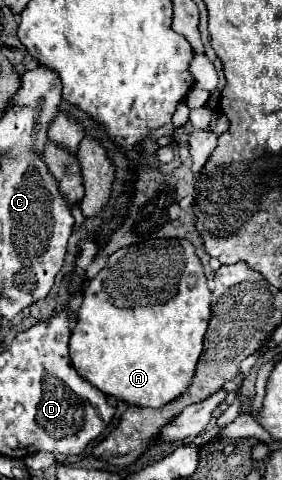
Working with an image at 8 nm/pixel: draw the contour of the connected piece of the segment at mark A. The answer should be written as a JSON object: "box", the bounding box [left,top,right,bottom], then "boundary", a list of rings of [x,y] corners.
{"box":[69,238,211,408],"boundary":[[[161,238],[125,246],[107,258],[107,264],[83,292],[83,304],[69,340],[71,364],[81,378],[99,388],[105,396],[141,408],[161,408],[191,386],[211,316],[209,304],[211,292],[207,278],[191,242]]]}

